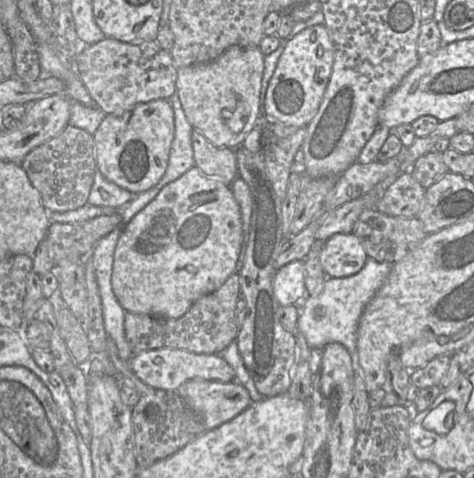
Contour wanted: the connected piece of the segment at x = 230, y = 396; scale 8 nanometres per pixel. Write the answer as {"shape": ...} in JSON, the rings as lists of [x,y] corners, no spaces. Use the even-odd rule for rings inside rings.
{"shape":[[[195,378],[182,383],[176,392],[202,420],[206,430],[233,419],[252,403],[247,389],[236,381]]]}

